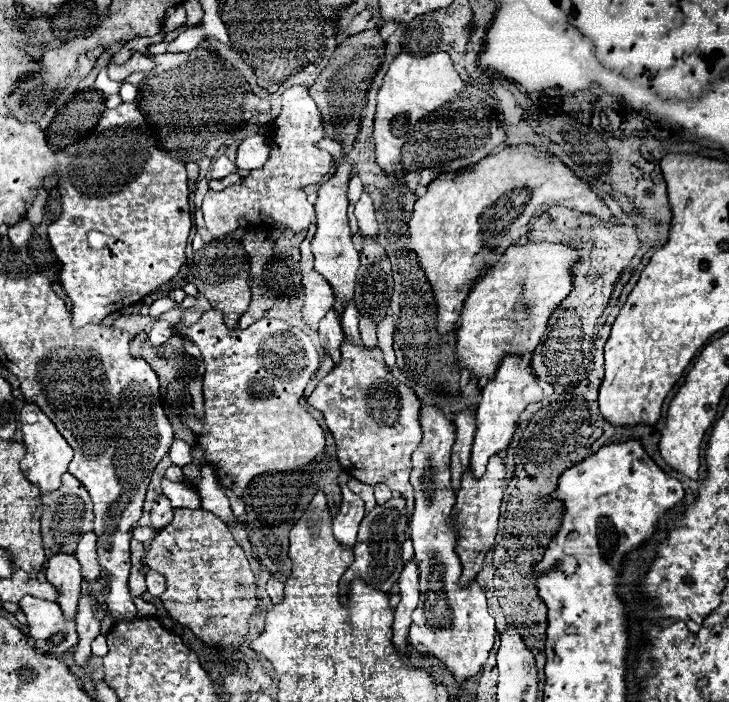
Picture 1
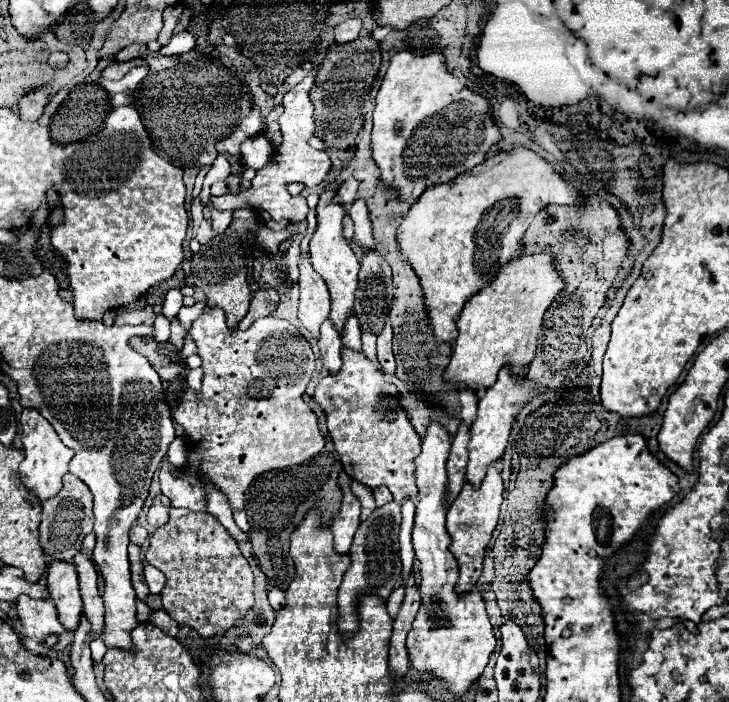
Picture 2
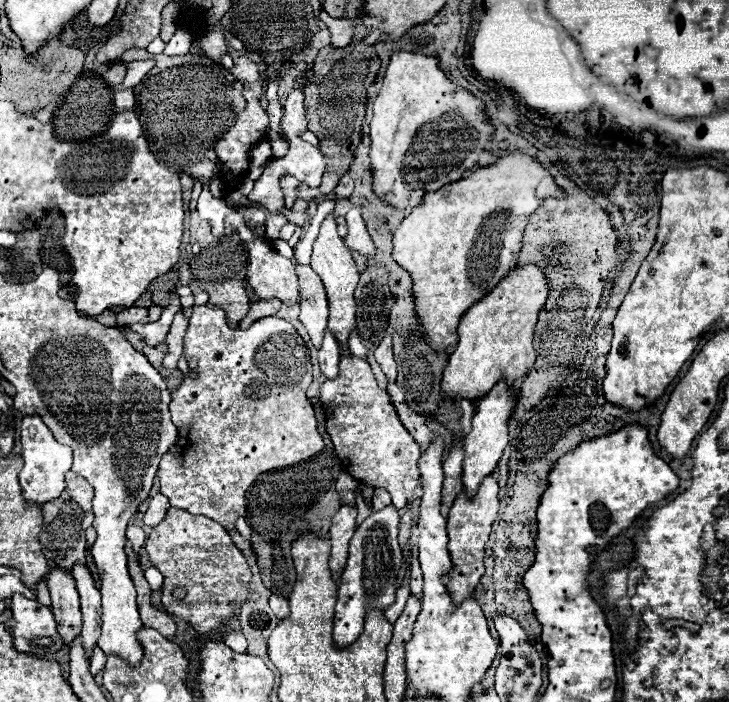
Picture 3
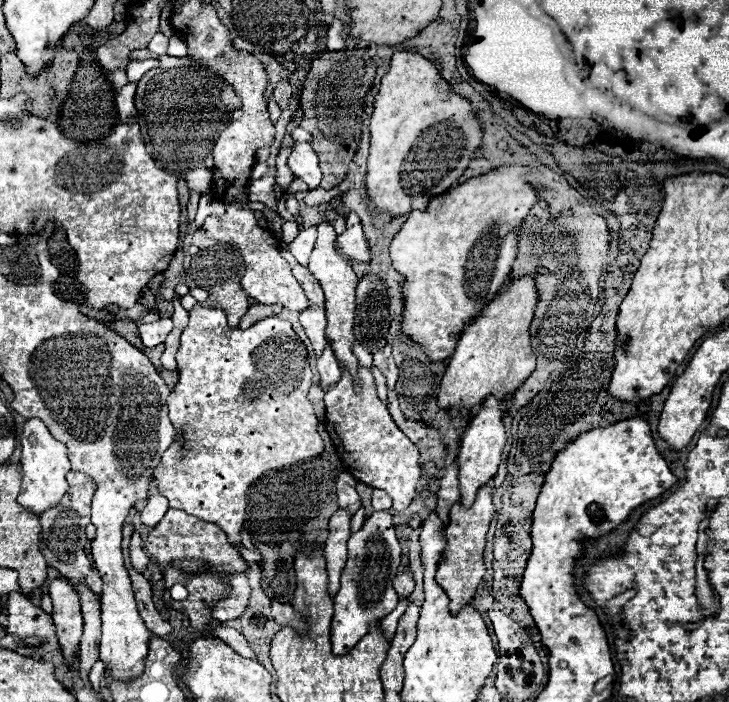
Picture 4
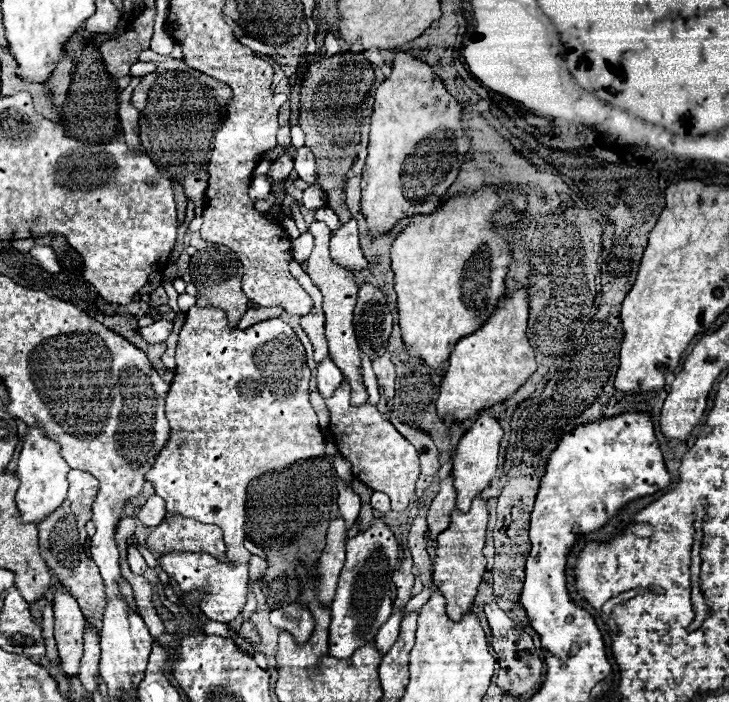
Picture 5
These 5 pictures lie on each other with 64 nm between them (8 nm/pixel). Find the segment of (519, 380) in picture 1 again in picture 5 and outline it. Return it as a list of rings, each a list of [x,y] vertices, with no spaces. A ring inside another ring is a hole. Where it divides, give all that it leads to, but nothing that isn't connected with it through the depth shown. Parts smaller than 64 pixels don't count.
[[[482,412],[472,428],[462,436],[460,444],[456,446],[456,454],[452,458],[452,478],[454,478],[454,488],[456,488],[456,508],[460,512],[468,512],[472,500],[488,488],[490,480],[496,476],[496,466],[498,466],[498,450],[500,450],[500,440],[504,432],[500,424],[496,422],[494,416],[488,412]]]

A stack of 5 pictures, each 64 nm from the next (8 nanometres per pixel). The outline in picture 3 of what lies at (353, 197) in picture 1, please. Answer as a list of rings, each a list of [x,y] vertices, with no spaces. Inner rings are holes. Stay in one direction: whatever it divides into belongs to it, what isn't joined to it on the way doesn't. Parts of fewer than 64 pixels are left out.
[[[344,176],[340,182],[338,182],[338,186],[330,192],[334,198],[348,198],[350,194],[352,194],[352,190],[354,190],[354,182],[352,182],[352,178],[348,178],[348,176]]]

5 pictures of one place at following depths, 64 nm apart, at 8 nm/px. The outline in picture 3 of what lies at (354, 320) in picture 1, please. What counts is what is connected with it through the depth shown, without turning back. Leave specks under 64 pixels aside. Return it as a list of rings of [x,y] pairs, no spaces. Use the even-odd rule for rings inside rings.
[[[356,330],[350,334],[350,340],[348,340],[348,350],[350,350],[350,354],[352,354],[352,356],[362,358],[362,360],[368,360],[368,350],[366,350],[366,346],[362,344],[362,340],[358,338]]]

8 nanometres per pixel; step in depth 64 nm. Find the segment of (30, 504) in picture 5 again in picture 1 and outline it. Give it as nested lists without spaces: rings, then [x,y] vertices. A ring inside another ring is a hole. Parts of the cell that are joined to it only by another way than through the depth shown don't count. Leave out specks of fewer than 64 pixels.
[[[26,404],[20,412],[20,424],[22,424],[22,434],[24,434],[24,446],[26,446],[26,456],[20,462],[20,470],[26,476],[28,482],[36,484],[42,494],[50,494],[60,488],[60,478],[66,472],[74,450],[68,446],[68,442],[60,436],[56,426],[40,412],[36,404]]]

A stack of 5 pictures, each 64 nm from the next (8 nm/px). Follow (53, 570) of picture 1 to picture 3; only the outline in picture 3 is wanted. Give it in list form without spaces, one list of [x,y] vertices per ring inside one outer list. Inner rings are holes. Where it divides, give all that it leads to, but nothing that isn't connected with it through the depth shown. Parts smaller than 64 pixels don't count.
[[[54,568],[48,576],[48,590],[52,596],[52,612],[54,612],[58,632],[64,644],[72,646],[74,638],[80,634],[82,628],[80,600],[78,600],[72,574],[64,572],[62,568]]]

